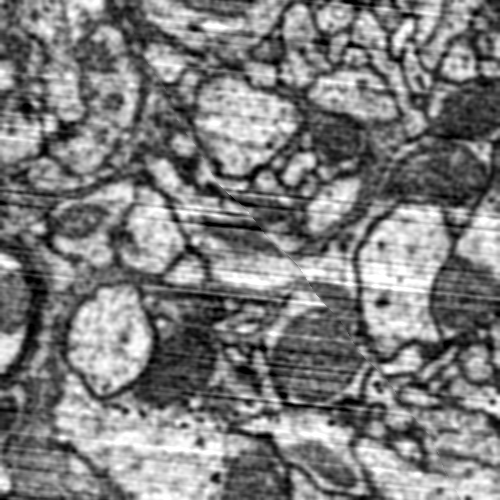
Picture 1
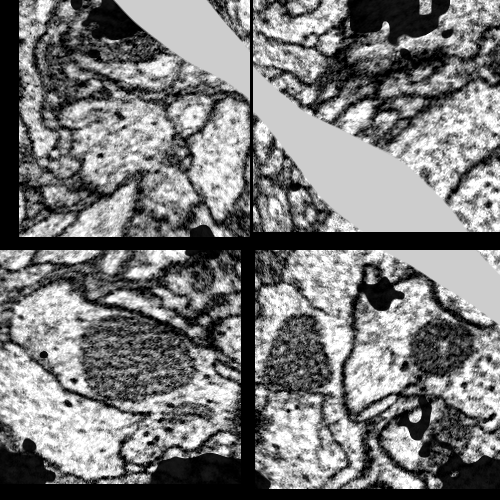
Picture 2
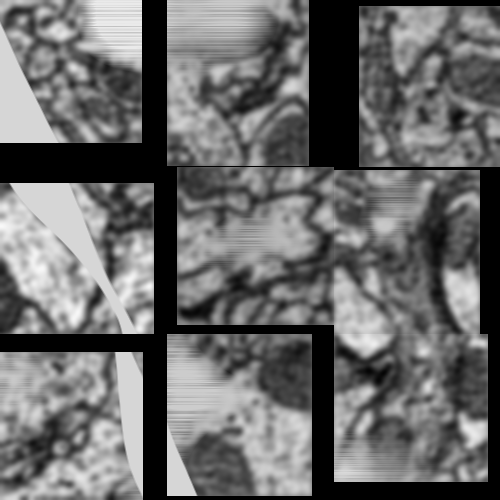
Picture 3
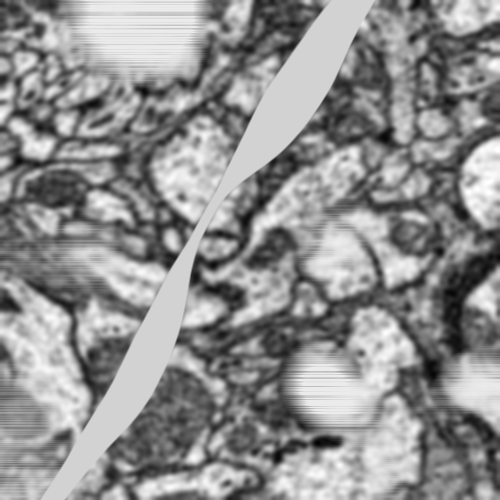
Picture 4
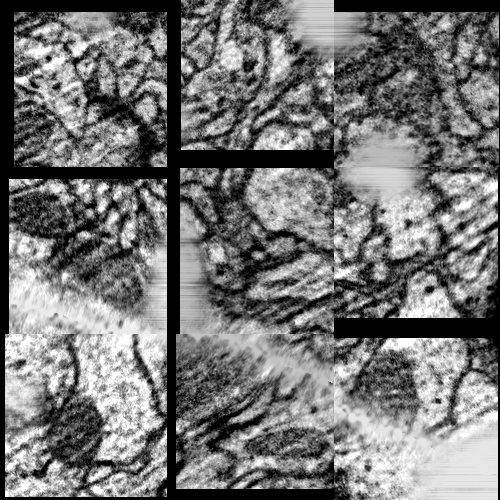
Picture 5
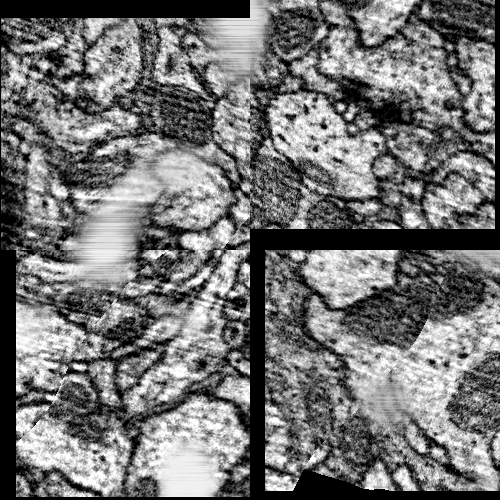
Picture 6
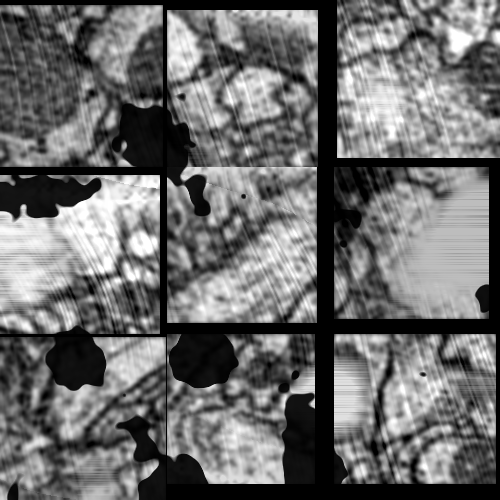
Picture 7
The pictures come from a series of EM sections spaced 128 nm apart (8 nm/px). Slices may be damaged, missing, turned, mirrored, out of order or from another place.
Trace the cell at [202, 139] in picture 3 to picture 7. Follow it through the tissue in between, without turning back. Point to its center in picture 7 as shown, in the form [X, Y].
[86, 221]

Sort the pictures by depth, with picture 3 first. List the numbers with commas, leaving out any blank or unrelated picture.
3, 6, 1, 4, 5, 2, 7

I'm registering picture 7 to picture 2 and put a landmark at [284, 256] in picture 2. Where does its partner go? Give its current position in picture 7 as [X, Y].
[175, 283]

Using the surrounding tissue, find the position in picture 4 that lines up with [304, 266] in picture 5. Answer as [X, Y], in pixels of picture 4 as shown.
[234, 291]

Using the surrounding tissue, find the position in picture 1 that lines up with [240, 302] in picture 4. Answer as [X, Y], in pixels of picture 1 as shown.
[234, 261]

